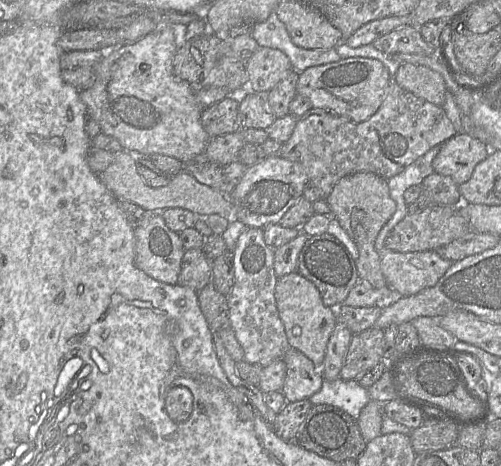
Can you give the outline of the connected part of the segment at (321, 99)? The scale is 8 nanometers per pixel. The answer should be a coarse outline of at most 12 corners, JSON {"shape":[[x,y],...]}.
{"shape":[[340,59],[299,73],[312,108],[355,123],[391,83],[377,59]]}

